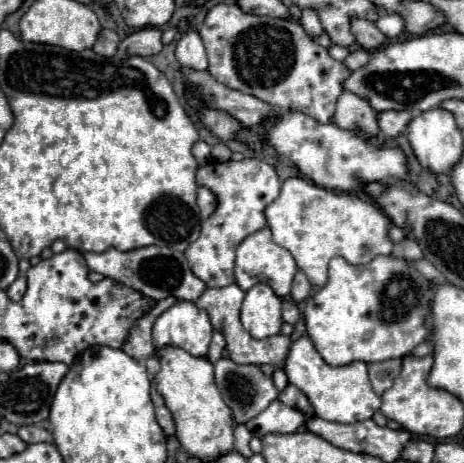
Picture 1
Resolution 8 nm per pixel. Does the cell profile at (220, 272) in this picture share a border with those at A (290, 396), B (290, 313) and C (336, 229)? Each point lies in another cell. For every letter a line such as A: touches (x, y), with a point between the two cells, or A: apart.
A: apart
B: apart
C: touches (270, 203)

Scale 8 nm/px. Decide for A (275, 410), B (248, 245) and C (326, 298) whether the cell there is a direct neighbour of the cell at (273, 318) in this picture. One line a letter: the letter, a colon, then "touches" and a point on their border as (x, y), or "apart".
A: apart
B: touches (269, 287)
C: apart

